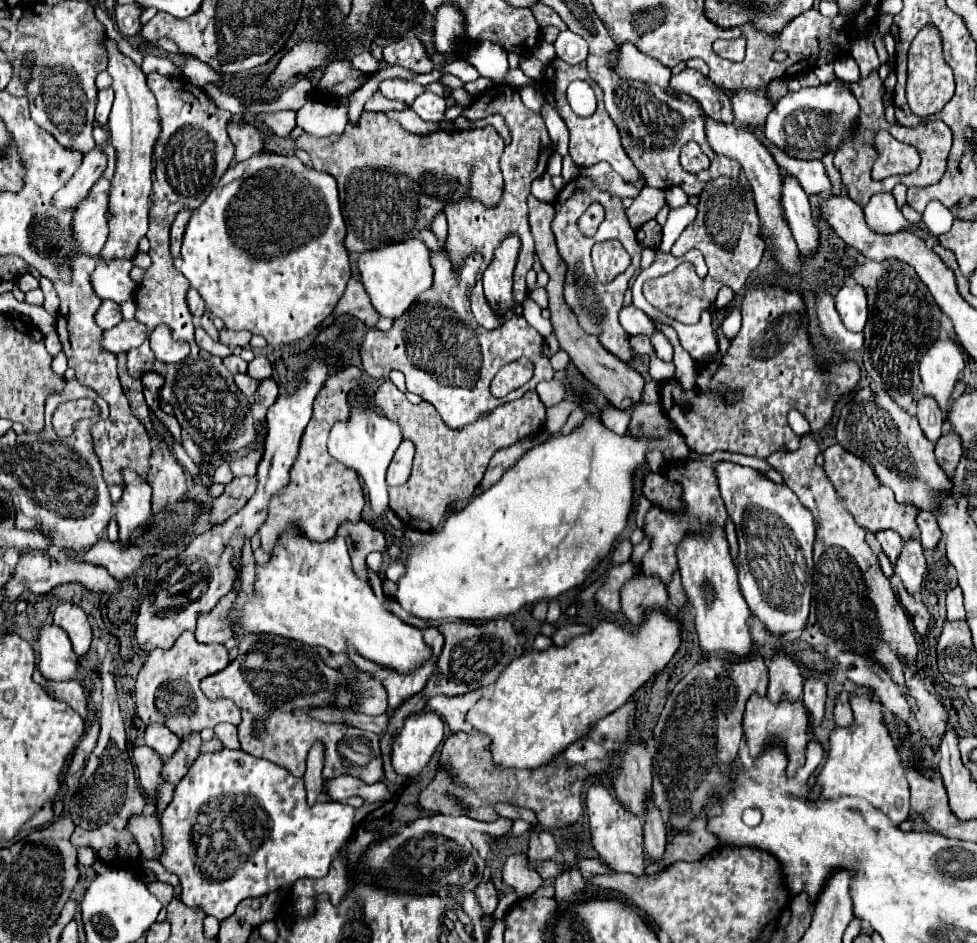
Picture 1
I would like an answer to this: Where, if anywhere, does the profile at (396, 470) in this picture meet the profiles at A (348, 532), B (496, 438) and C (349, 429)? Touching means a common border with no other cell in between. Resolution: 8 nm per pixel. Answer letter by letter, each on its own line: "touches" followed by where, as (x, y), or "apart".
A: apart
B: touches (412, 464)
C: touches (389, 464)

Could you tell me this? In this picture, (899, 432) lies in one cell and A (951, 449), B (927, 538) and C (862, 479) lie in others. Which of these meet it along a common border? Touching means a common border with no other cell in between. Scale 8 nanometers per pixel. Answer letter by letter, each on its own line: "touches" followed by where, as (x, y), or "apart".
A: touches (939, 464)
B: touches (927, 510)
C: touches (877, 477)

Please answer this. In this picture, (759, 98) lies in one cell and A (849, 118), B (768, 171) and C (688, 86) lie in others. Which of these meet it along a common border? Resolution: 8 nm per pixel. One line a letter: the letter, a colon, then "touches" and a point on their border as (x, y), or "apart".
A: touches (768, 114)
B: touches (743, 127)
C: touches (731, 107)

